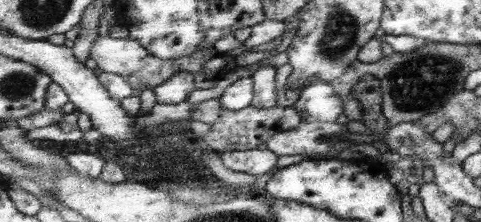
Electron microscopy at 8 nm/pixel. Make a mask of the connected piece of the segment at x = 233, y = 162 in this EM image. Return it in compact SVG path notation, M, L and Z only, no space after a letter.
M251 149L221 153L221 160L231 171L258 177L276 168L278 156L269 149Z

